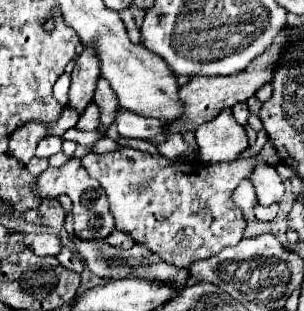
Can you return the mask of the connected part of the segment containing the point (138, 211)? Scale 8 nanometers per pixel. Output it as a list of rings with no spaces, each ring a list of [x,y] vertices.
[[[266,140],[264,148],[250,158],[242,158],[236,162],[224,162],[224,164],[214,164],[206,166],[200,160],[168,160],[164,156],[152,156],[142,150],[134,148],[122,148],[114,154],[86,154],[82,156],[82,166],[90,174],[90,178],[98,180],[100,186],[106,190],[108,202],[110,202],[110,212],[116,220],[116,228],[128,232],[134,242],[148,246],[152,252],[156,252],[162,260],[178,266],[178,268],[188,268],[196,260],[210,258],[218,254],[224,246],[238,244],[242,240],[244,232],[244,218],[240,210],[232,202],[232,190],[240,184],[240,180],[250,178],[254,172],[254,166],[258,160],[272,164],[276,160],[276,150],[270,140]]]

